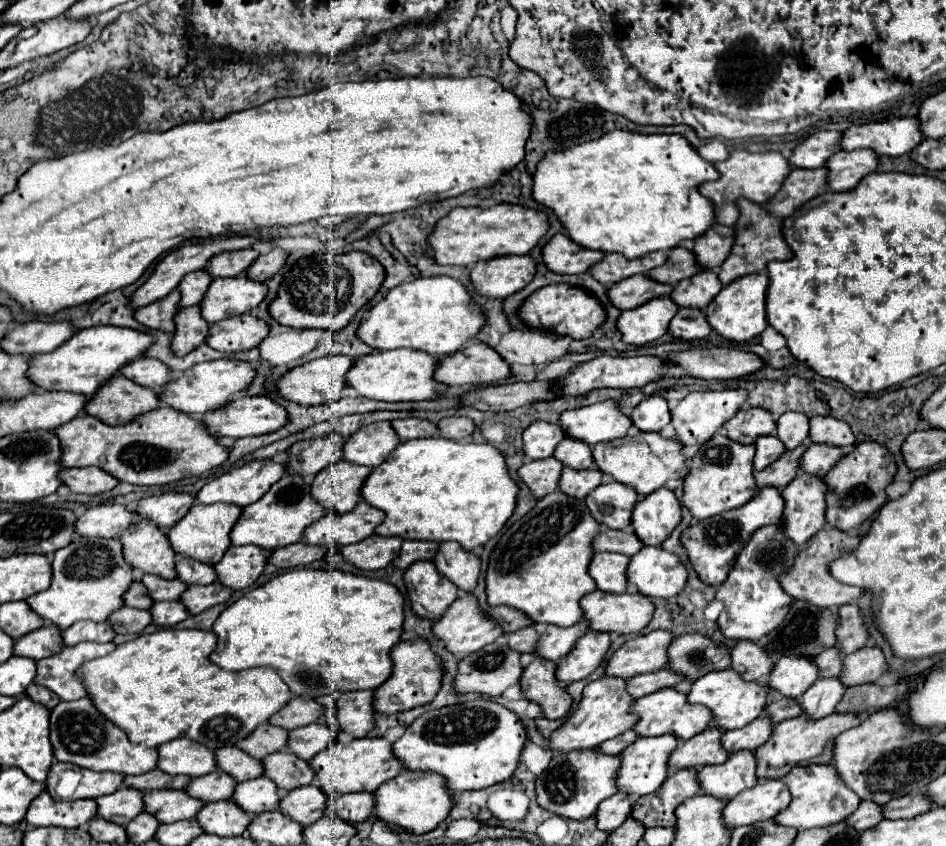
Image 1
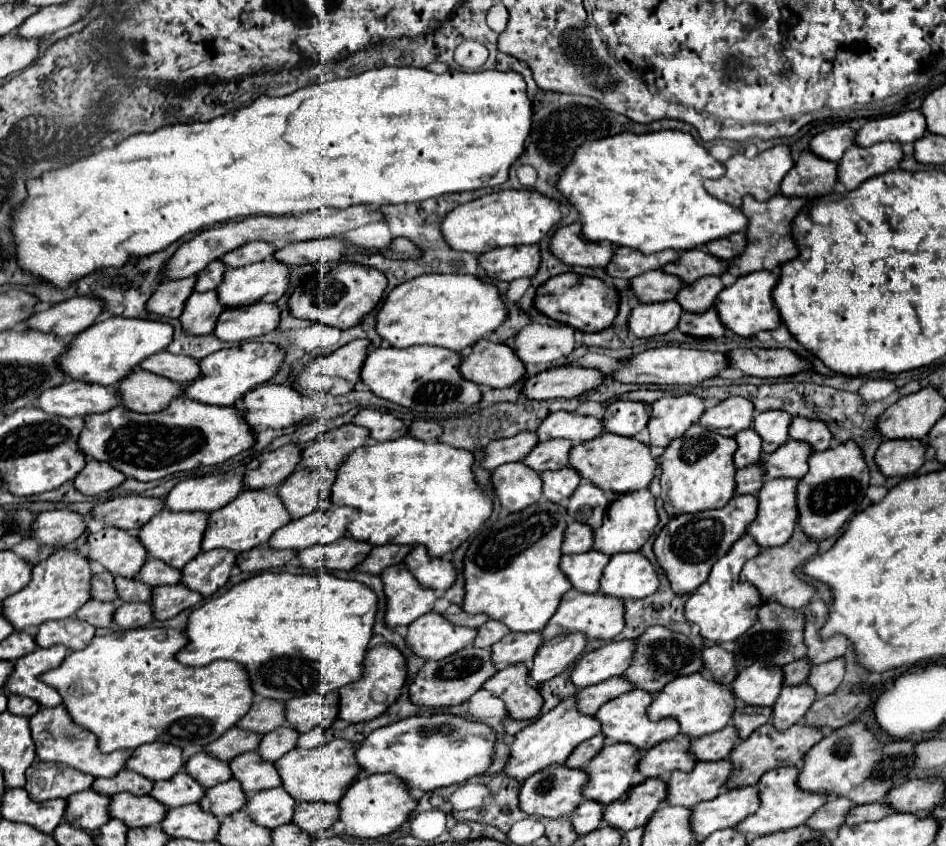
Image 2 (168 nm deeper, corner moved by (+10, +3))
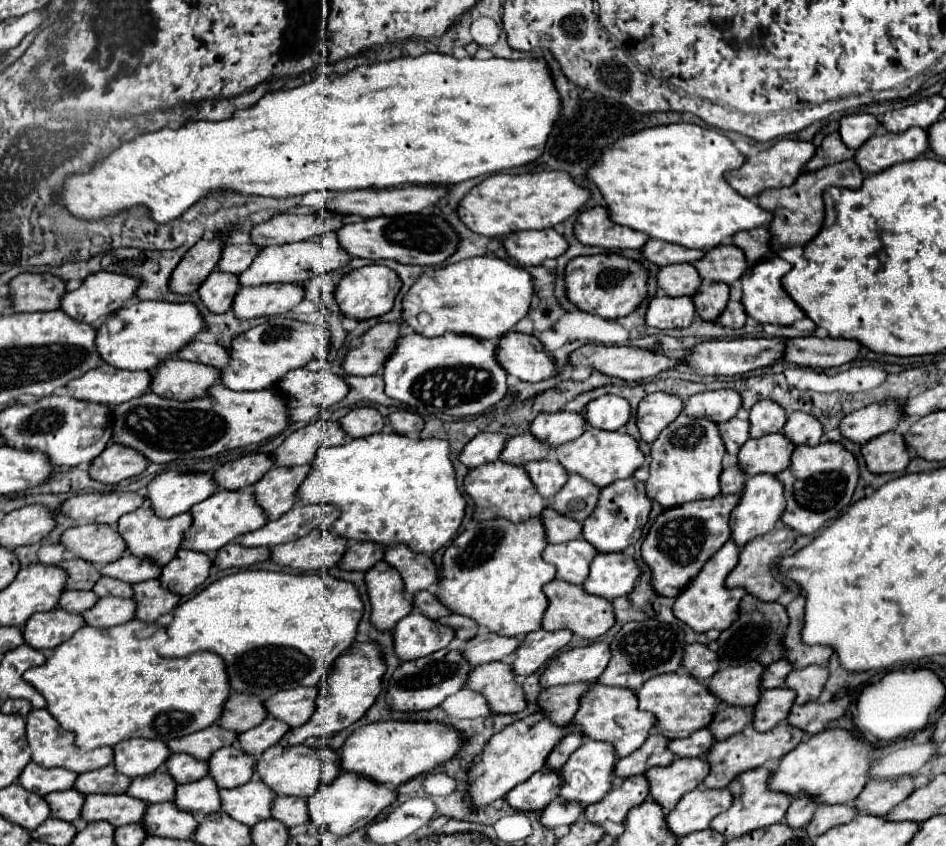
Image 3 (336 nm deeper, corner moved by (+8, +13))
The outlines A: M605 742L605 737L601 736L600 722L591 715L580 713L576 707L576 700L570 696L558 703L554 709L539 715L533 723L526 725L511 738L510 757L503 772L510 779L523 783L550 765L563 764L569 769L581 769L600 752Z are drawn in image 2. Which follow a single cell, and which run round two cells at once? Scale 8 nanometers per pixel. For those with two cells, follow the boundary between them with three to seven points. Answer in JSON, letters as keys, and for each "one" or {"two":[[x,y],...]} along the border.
{"A":{"two":[[600,734],[584,740],[563,763]]}}

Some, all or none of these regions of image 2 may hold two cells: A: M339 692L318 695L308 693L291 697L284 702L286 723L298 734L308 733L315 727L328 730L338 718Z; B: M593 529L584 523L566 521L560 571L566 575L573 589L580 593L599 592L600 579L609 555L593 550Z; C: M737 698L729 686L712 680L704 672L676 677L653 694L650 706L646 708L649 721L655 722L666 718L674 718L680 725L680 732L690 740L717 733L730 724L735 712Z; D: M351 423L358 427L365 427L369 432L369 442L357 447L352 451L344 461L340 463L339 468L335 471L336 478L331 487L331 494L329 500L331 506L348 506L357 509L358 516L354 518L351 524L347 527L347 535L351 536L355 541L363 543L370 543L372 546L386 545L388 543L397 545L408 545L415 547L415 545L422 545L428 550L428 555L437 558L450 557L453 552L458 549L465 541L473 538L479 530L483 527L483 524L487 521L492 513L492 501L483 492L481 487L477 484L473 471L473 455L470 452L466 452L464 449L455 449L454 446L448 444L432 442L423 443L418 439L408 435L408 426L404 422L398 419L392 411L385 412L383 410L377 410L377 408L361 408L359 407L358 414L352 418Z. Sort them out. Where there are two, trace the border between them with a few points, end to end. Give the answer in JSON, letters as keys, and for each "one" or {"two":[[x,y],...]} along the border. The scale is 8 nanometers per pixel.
{"A":"one","B":{"two":[[592,550],[577,553],[563,554]]},"C":"one","D":{"two":[[407,435],[405,434],[392,440],[370,441]]}}

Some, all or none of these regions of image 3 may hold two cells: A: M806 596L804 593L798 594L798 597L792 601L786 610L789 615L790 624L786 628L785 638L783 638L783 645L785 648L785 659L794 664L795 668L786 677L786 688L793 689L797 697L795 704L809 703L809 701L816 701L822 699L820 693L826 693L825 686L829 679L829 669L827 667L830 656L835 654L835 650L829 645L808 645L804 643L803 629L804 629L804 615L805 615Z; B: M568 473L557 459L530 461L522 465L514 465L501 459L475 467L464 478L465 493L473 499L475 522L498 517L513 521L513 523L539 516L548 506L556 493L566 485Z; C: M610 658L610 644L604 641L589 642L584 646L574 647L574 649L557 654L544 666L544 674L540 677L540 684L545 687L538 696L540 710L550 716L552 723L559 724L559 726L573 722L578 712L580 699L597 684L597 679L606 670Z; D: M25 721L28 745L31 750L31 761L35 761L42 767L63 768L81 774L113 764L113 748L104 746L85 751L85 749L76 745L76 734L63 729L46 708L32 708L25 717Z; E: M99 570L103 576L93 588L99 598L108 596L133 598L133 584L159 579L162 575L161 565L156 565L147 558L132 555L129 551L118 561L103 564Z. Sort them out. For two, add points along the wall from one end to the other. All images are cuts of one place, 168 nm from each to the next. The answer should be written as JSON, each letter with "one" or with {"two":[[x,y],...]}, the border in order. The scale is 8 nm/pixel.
{"A":{"two":[[826,665],[810,664],[801,668],[795,668]]},"B":{"two":[[523,466],[535,489],[547,501]]},"C":{"two":[[596,681],[566,682],[545,688]]},"D":"one","E":{"two":[[103,576],[113,576],[132,584]]}}

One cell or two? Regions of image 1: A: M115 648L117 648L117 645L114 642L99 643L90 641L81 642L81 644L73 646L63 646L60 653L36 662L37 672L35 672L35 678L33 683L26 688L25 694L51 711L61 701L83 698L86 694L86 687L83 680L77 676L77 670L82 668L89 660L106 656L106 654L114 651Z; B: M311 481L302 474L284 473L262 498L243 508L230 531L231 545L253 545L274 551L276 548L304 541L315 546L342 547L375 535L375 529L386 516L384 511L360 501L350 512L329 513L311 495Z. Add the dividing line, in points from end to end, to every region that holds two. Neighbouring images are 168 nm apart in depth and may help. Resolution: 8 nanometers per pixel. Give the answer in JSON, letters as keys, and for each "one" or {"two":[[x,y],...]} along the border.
{"A":{"two":[[33,683],[49,687],[61,700]]},"B":{"two":[[328,513],[314,521],[303,532],[303,540]]}}

